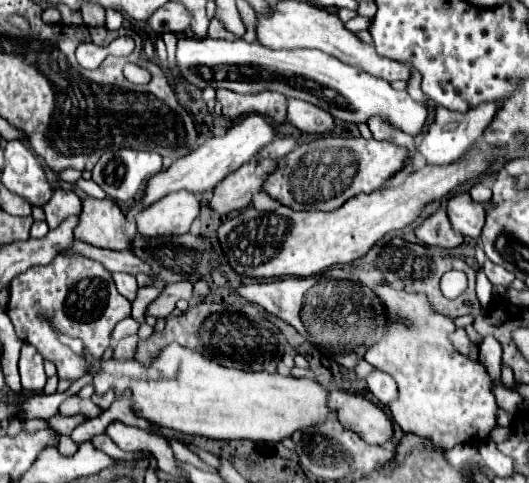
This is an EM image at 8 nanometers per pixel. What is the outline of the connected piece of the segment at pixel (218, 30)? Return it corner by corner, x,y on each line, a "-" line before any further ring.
214,16
212,22
210,22
210,32
208,32
208,36
212,36
212,38
224,38
224,40
234,40
234,38
236,38
230,30
224,30
224,24
222,24
216,16

